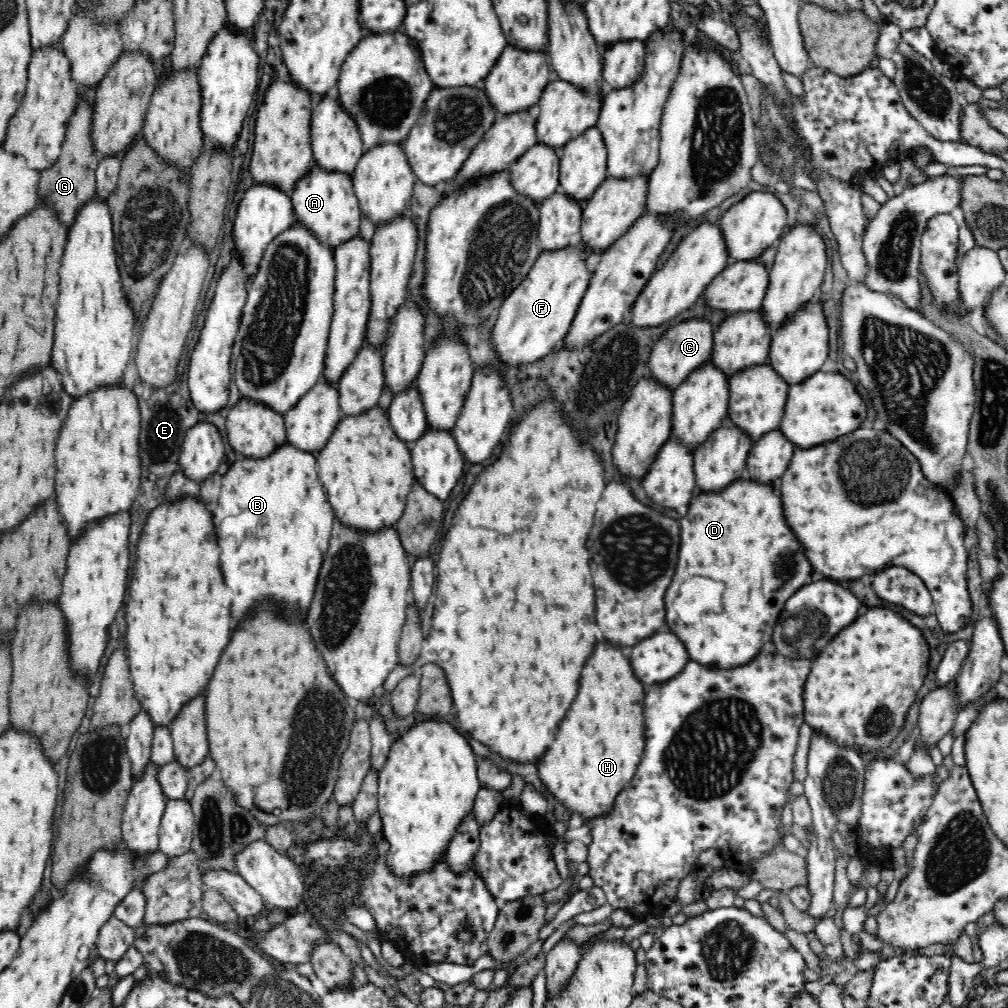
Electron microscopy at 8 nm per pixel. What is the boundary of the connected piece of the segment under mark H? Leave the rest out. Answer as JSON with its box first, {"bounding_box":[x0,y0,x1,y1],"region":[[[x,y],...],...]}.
{"bounding_box":[538,642,645,824],"region":[[[600,642],[592,660],[584,666],[580,694],[572,704],[572,712],[564,718],[564,726],[556,736],[556,744],[548,750],[548,758],[538,766],[544,794],[548,792],[545,796],[552,796],[566,812],[578,814],[584,824],[610,818],[616,797],[634,778],[645,751],[642,708],[644,692],[632,676],[630,662],[618,648]]]}

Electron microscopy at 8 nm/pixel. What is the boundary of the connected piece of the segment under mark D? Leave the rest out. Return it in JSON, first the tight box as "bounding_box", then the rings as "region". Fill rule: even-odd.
{"bounding_box":[664,480,812,672],"region":[[[738,480],[728,486],[726,492],[698,496],[696,502],[692,502],[688,516],[680,520],[680,530],[682,540],[678,566],[664,596],[666,622],[678,640],[686,646],[690,660],[702,666],[718,666],[717,672],[744,668],[762,653],[762,646],[766,642],[772,641],[774,622],[778,620],[774,616],[778,610],[782,612],[784,600],[788,600],[801,586],[812,582],[808,560],[800,554],[800,546],[796,546],[792,534],[788,534],[788,526],[784,526],[780,514],[780,498],[770,486]],[[696,576],[708,578],[706,584],[722,584],[718,586],[718,596],[692,596],[700,592],[690,590],[700,590],[700,584],[704,584]]]}

